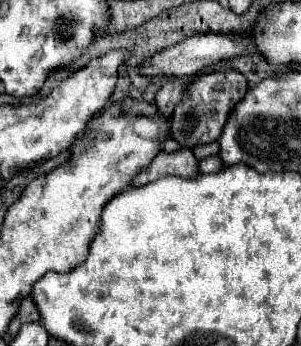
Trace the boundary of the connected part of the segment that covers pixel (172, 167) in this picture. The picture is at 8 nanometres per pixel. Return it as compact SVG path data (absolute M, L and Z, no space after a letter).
M182 148L178 152L160 152L152 160L152 164L136 176L134 186L154 182L154 180L158 180L166 174L174 174L174 176L180 176L180 178L194 178L194 176L200 174L198 166L200 166L200 160L192 154L192 150Z

